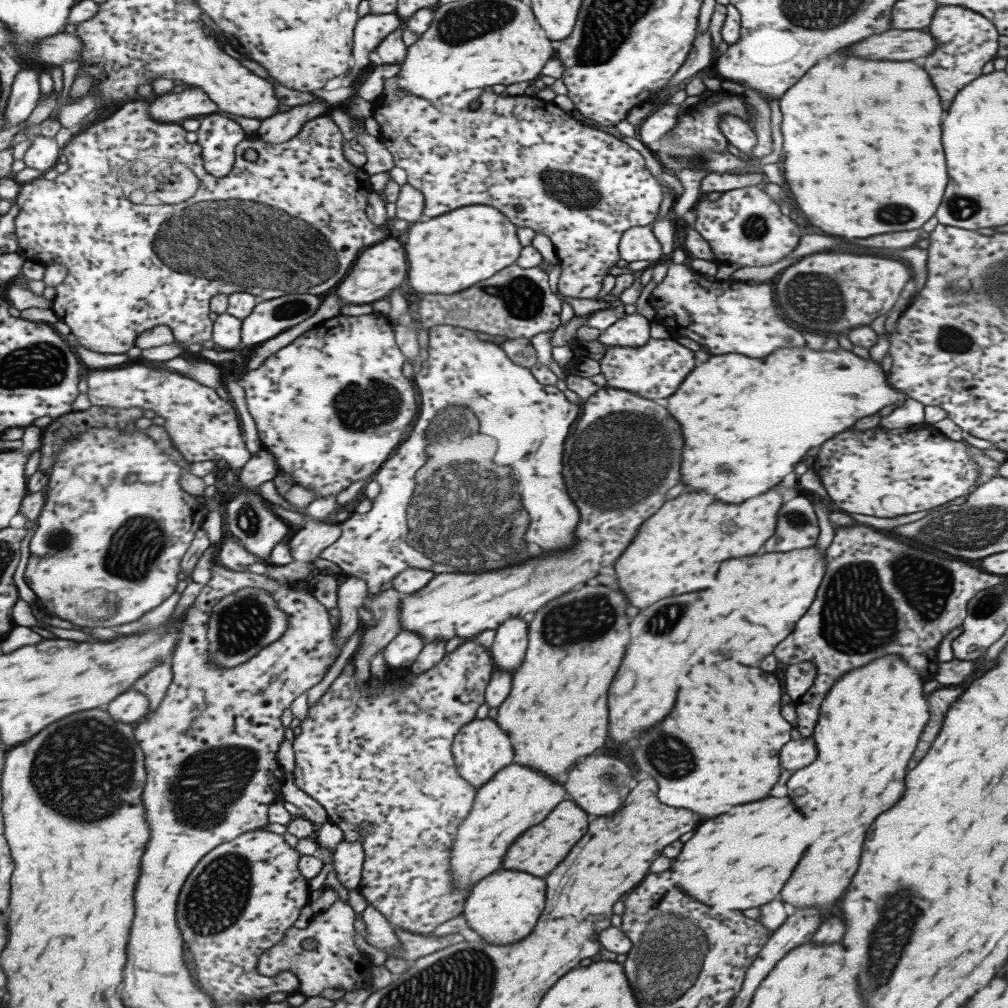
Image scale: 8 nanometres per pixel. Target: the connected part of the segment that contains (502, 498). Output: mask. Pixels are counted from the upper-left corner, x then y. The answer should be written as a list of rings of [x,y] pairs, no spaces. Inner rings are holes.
[[[440,324],[430,326],[427,337],[427,359],[411,378],[421,400],[419,418],[415,418],[411,428],[413,434],[409,434],[399,444],[399,450],[393,450],[393,454],[371,476],[380,490],[370,500],[369,511],[350,514],[339,524],[341,529],[337,540],[318,552],[319,558],[336,564],[342,574],[363,580],[372,596],[381,592],[381,584],[389,582],[406,568],[430,570],[434,575],[479,574],[479,570],[501,569],[531,556],[541,556],[541,552],[566,549],[574,543],[579,513],[565,492],[566,486],[559,472],[563,468],[561,452],[565,436],[569,432],[569,424],[573,424],[580,414],[581,403],[567,401],[556,385],[541,385],[528,368],[513,364],[498,344],[479,340],[471,330]],[[483,434],[493,436],[499,444],[499,458],[493,458],[495,466],[491,466],[495,442],[491,442],[491,438],[483,438]],[[493,540],[507,552],[493,552],[493,548],[497,548],[493,546]]]

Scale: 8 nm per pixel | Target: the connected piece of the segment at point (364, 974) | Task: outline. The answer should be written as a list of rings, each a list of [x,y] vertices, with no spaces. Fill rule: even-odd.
[[[336,898],[336,901],[312,916],[304,929],[289,927],[284,932],[282,941],[268,948],[258,958],[256,971],[263,976],[273,976],[279,971],[291,971],[299,983],[299,993],[303,997],[319,996],[325,988],[337,988],[341,990],[376,990],[371,983],[372,963],[368,961],[353,943],[354,933],[357,931],[358,916],[353,913],[344,898]],[[306,938],[315,938],[317,947],[307,951],[301,948],[300,942]]]

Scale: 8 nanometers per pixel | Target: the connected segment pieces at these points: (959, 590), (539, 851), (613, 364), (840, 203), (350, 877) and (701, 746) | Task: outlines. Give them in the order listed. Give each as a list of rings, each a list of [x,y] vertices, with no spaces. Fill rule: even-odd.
[[[867,526],[835,527],[833,540],[825,550],[825,560],[825,576],[819,584],[819,590],[816,590],[813,604],[809,605],[805,616],[799,618],[791,634],[783,638],[783,642],[779,642],[773,650],[775,658],[783,664],[793,665],[807,661],[815,665],[814,684],[801,698],[797,698],[797,702],[793,702],[797,712],[795,728],[801,732],[801,736],[811,734],[819,716],[819,702],[823,702],[827,688],[843,672],[863,666],[875,656],[899,654],[907,662],[907,666],[911,666],[923,680],[933,680],[937,668],[935,650],[941,638],[962,623],[966,615],[967,601],[973,594],[1002,581],[1001,575],[983,572],[979,567],[968,564],[967,560],[949,558],[947,554],[913,546],[911,542],[887,536],[883,532],[875,532]]]
[[[559,802],[559,806],[555,806],[547,814],[545,822],[527,828],[519,838],[515,838],[515,844],[507,848],[507,854],[503,856],[501,866],[507,870],[521,870],[543,878],[549,872],[549,868],[553,870],[565,858],[567,850],[579,840],[581,834],[585,834],[585,830],[587,830],[587,814],[579,810],[573,802]]]
[[[649,338],[643,346],[608,346],[598,360],[600,373],[607,387],[626,390],[641,398],[659,400],[671,396],[683,378],[693,370],[693,351],[679,345],[674,339],[653,340]]]
[[[837,54],[837,58],[817,62],[778,97],[783,120],[780,131],[785,154],[785,190],[795,196],[807,220],[819,230],[843,238],[915,230],[927,222],[937,210],[947,182],[941,148],[943,104],[937,96],[928,74],[913,62],[869,62],[855,56],[849,56],[845,62]]]
[[[342,839],[332,853],[319,844],[316,856],[323,863],[332,863],[332,869],[335,871],[337,880],[347,891],[358,888],[364,857],[361,840],[349,842]]]
[[[715,658],[715,662],[695,666],[689,674],[689,682],[681,684],[677,690],[677,702],[671,708],[671,714],[667,714],[657,726],[651,726],[651,730],[643,732],[633,748],[633,762],[657,782],[659,802],[665,800],[667,806],[687,808],[701,818],[713,818],[735,804],[765,798],[773,782],[779,778],[781,768],[777,750],[789,740],[791,730],[791,724],[779,714],[781,686],[777,678],[759,668],[741,666],[737,662],[733,662],[731,668],[721,668],[719,660],[721,658]],[[679,744],[689,744],[689,756],[683,756]]]

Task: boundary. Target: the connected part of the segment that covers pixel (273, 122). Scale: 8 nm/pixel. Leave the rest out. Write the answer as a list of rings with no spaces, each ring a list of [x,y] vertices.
[[[319,101],[292,106],[287,111],[277,112],[269,118],[260,120],[255,133],[268,143],[285,142],[299,132],[305,121],[326,114],[328,107]]]

